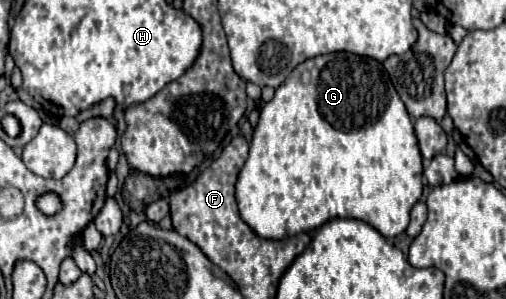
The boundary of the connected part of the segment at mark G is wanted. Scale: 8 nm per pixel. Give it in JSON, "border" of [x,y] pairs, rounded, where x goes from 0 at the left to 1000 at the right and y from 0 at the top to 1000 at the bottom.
{"border":[[[670,171],[670,177],[626,184],[619,197],[591,211],[575,237],[575,251],[543,298],[543,324],[532,344],[524,344],[524,358],[516,365],[512,411],[508,411],[500,465],[496,465],[492,525],[488,525],[480,565],[472,572],[464,652],[468,652],[468,686],[472,686],[472,712],[476,712],[480,739],[508,786],[516,786],[524,799],[567,799],[567,793],[579,793],[599,773],[623,773],[626,759],[634,759],[638,746],[646,746],[650,732],[662,732],[662,726],[694,726],[694,732],[733,746],[733,759],[741,759],[753,786],[761,786],[765,799],[777,799],[781,786],[796,779],[808,753],[808,706],[828,672],[832,639],[836,639],[832,585],[836,585],[836,552],[832,552],[832,505],[824,492],[824,458],[816,438],[816,398],[804,378],[800,344],[785,318],[765,237],[757,231],[757,217],[745,197]]]}

